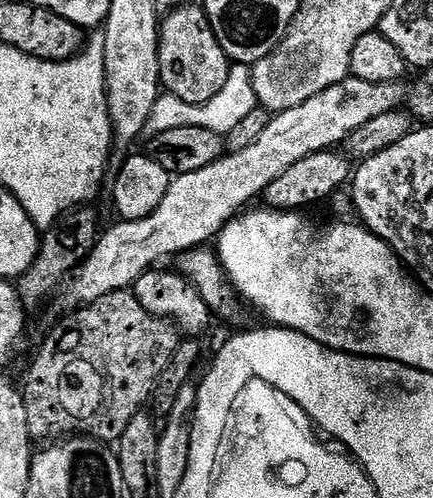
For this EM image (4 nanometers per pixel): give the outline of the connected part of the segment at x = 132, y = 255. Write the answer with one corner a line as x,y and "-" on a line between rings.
349,76
341,84
305,100
305,104
297,104
297,108
278,111
268,121
265,132
261,132
261,136
257,136
257,140
253,140
249,148
232,154
224,153
222,158
213,163
200,165
197,170
180,173
172,181
169,192
165,192
165,200
161,200
159,207
148,218
132,222
116,221
116,226
111,226
104,234
102,231
98,235
91,253
83,259
74,275
76,292
84,298
82,300
84,303
90,304
101,296
126,291
134,287
135,283
152,269
150,266
154,262
169,254
177,256
194,246
210,243
212,239
222,234
223,227
244,209
242,206
246,202
253,201
258,194
260,197
269,184
277,180
277,176
281,176
281,172
293,168
293,164
305,160
311,154
330,151
337,142
344,143
348,135
361,128
361,124
369,124
369,120
396,109
395,89
396,87
391,84
385,86
369,84
365,80

